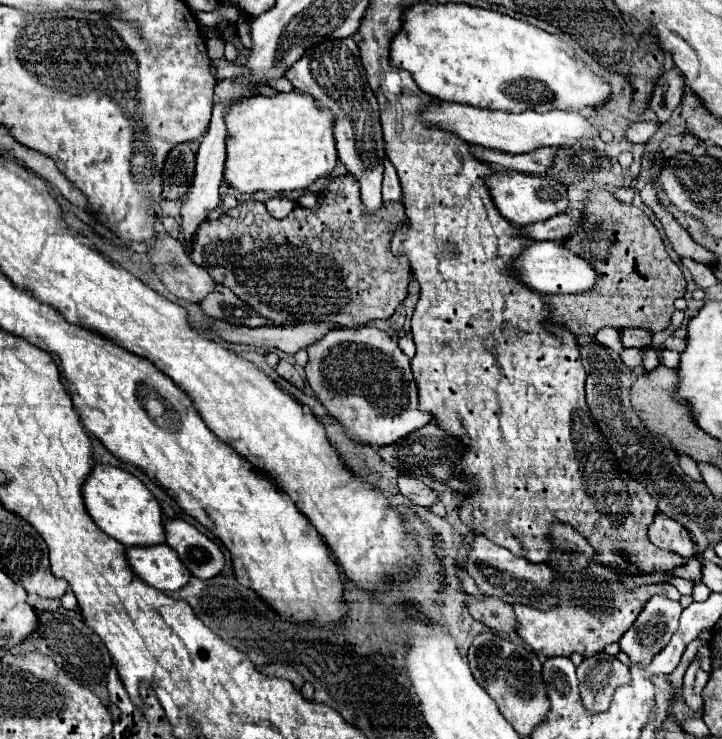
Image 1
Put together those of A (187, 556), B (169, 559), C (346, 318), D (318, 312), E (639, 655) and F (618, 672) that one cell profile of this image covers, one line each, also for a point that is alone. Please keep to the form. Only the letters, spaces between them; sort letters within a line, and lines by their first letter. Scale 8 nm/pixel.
A
B
C D
E
F

